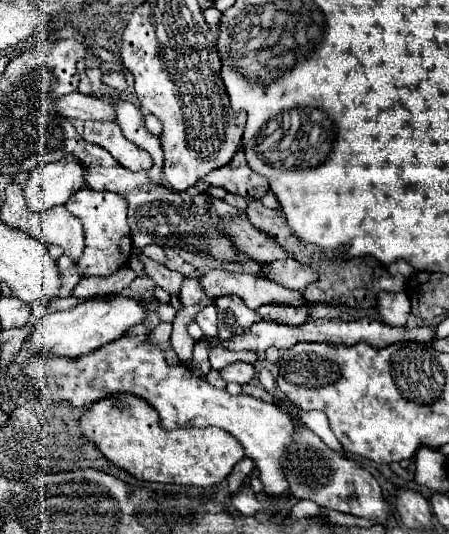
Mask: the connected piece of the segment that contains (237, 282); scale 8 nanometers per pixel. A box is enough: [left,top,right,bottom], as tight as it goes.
[200,268,310,308]

